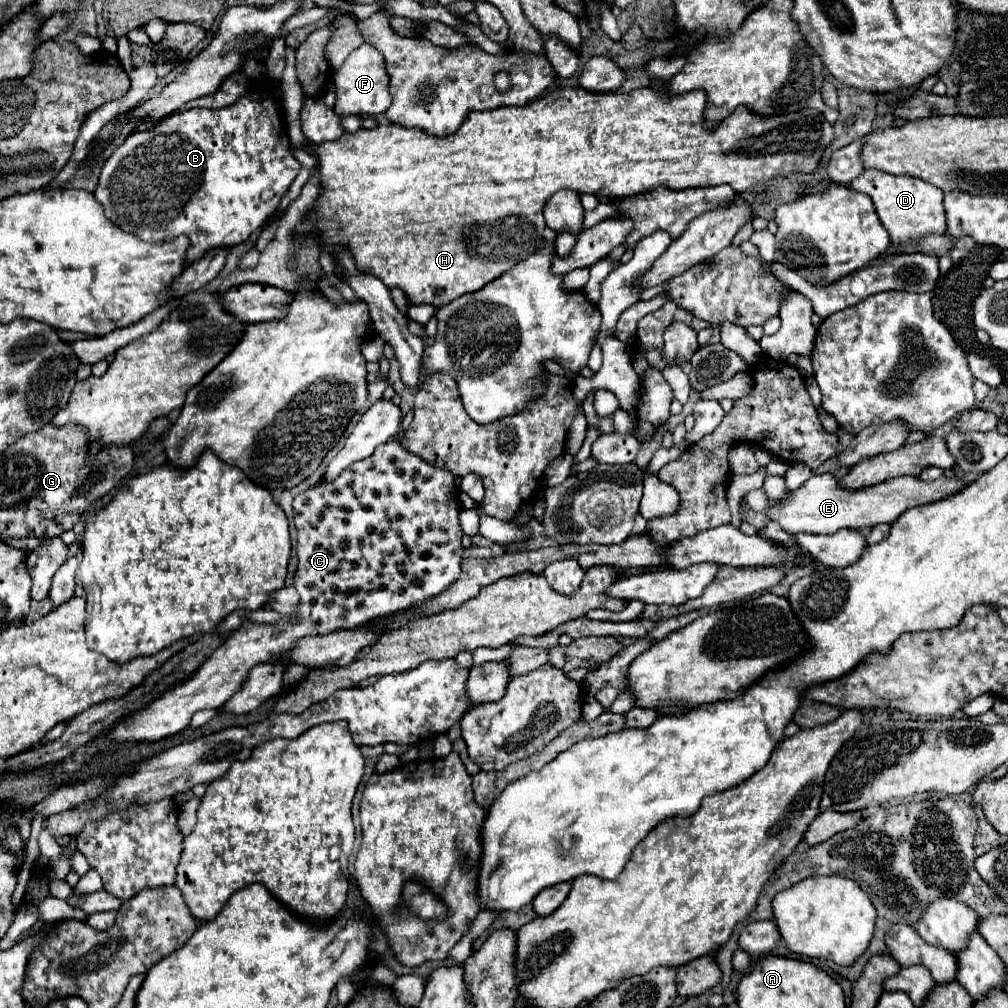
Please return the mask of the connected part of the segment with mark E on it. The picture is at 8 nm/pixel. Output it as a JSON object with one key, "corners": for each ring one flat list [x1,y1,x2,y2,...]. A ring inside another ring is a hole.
{"corners":[[830,473,812,475,804,487,794,491,782,503,770,501,768,511,756,513,750,509,748,521,756,529,760,529,772,519,772,521,778,521,782,525,782,529,792,535,794,533,836,533,838,529,844,529,844,527,862,529,862,527,874,527,880,523,894,523,910,507,946,499,948,495,956,495,958,491,962,491,966,485,968,483,958,477,952,477,952,479,940,477,932,483,930,481,924,483,918,477,894,477,894,479,888,479,880,485,874,485,874,487,848,491,848,489,840,489,838,477,834,477]]}

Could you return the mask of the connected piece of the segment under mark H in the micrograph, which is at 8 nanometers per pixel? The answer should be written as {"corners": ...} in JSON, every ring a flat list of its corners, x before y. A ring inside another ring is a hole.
{"corners":[[564,87,564,89,554,89,552,93,524,105,524,107,498,107,492,111,472,111,460,125,460,129,448,137,432,137,422,133,420,129,406,129,400,125,376,125,374,129,358,129,356,133,344,131,340,139,336,141,326,141,324,145,314,145,306,143,304,151,314,155,318,159,318,169,320,169,320,197,314,201,310,213,302,219,300,225,292,231,296,239,304,239,306,235,314,235,316,243,324,247,324,251,332,257,336,265,336,275,344,281,344,269,338,261,338,247,346,247,352,253,352,259,356,261,356,267,364,275,374,275,388,289,402,289,404,295,410,299,410,303,420,305,428,303,434,307,442,307,456,297,464,293,472,293,476,289,482,289,486,283,494,281,502,273,506,273,510,267,514,267,518,261,524,261,526,257,534,255,538,251,536,245,542,243,542,231,546,227,542,211,546,201,560,189,574,189,578,193,592,193,598,199,620,199,620,197,630,197,638,193,652,191,656,187,668,187,668,189,688,189,688,187,716,187,716,185,730,185,736,193,750,191,756,185,764,185,774,177,786,177,792,173,814,173,816,167,820,165,820,159,824,155,824,149,830,145,834,137,832,125,824,119,820,111,812,109,802,109,796,113,788,115,778,115,778,117,760,117,754,113,748,113,748,109,738,107,728,119,722,121,722,125,714,131,704,129,702,113,704,113,704,101,706,95,702,91,688,91,678,97,666,97,658,95,654,89,644,87,636,89,626,95,608,95,608,93,590,93,582,87]]}

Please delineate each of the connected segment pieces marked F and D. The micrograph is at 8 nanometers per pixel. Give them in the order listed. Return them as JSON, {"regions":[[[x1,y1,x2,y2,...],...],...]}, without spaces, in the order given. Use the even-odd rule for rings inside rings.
{"regions":[[[370,43,360,45,356,51,352,51,348,55,348,59,342,63,342,67,334,73,332,83,334,83,334,91,336,91,334,113,338,117,346,117,346,115,358,115,358,117,380,115,392,103,392,97,390,97,390,91,388,91,390,77,386,73,384,57]],[[864,169,856,179,848,183,852,191,866,193,872,197,876,213,884,227,890,233,890,243,892,245,904,245,906,241,918,241,924,235,930,233,946,233,946,215,944,215,944,193,914,177,896,177,888,173,880,173,878,169]]]}

